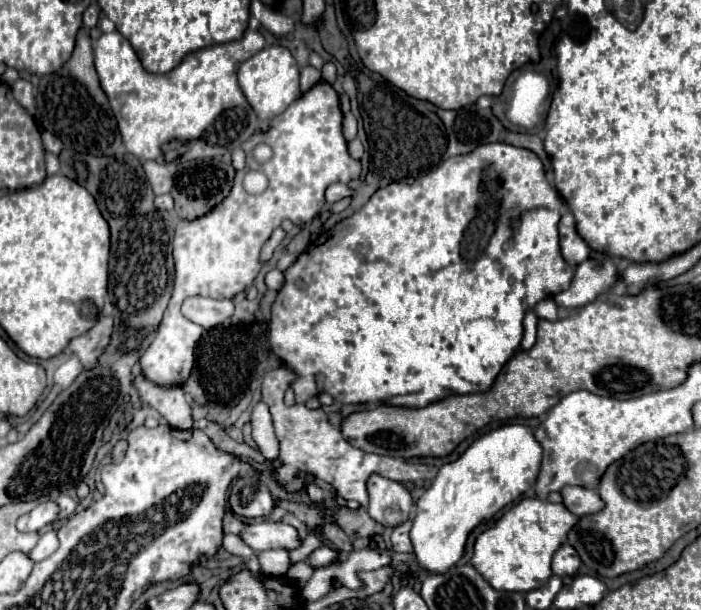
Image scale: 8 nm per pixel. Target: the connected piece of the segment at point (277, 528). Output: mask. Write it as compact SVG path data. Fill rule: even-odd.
M227 513L223 521L223 531L239 535L253 551L261 553L267 549L295 549L299 547L299 533L295 527L275 521L261 521L261 523L243 523L241 519Z

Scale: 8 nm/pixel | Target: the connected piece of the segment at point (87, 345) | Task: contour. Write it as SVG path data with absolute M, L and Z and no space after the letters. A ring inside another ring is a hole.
M99 317L97 325L81 337L75 337L69 343L69 351L75 353L85 371L95 369L101 353L105 353L105 345L109 345L109 337L113 335L113 317Z

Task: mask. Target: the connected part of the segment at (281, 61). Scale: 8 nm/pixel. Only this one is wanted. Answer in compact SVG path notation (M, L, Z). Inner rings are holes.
M273 45L273 47L261 49L257 55L253 55L251 59L241 63L237 77L239 77L241 91L245 93L249 105L253 107L257 117L263 121L271 121L273 117L281 115L301 95L301 91L299 91L299 65L293 59L293 55L289 53L289 49L285 49L285 47Z

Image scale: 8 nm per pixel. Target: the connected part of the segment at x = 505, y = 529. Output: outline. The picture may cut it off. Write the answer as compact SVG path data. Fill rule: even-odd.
M523 499L515 507L505 511L491 529L483 531L477 537L471 563L497 591L527 593L531 589L539 589L553 575L553 553L565 543L569 529L573 529L579 519L581 517L569 513L569 509L565 509L565 505L561 503Z

